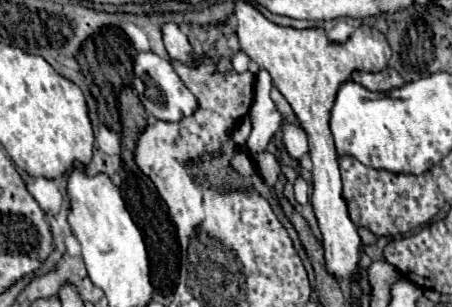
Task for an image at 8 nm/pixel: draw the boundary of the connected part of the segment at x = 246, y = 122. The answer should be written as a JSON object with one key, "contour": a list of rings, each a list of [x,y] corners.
{"contour":[[[246,116],[238,125],[234,128],[234,131],[230,132],[231,139],[237,144],[245,144],[248,137],[250,136],[252,129],[252,123],[250,117]]]}

